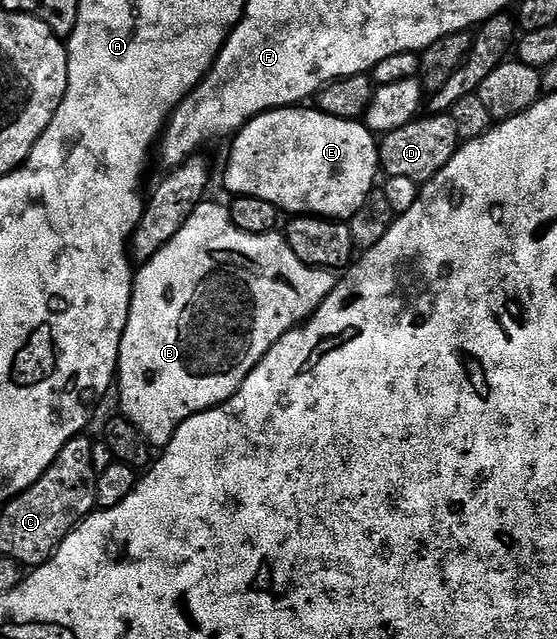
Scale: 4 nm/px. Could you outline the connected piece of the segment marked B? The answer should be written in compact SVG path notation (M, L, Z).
M213 200L201 202L196 208L196 212L192 212L192 216L188 216L184 228L180 228L180 232L176 232L176 236L172 236L172 240L152 260L141 263L134 275L132 304L128 312L128 324L124 328L124 336L120 340L120 356L118 357L118 373L116 375L116 394L118 390L118 398L122 401L121 417L127 418L149 440L151 447L167 446L172 440L176 428L180 428L180 424L184 424L184 420L205 410L210 410L214 406L221 406L232 397L244 384L244 380L252 372L252 368L256 368L256 364L260 364L260 360L264 360L267 352L290 330L305 322L307 318L312 317L318 311L320 304L334 291L335 281L335 271L317 270L304 264L300 260L300 256L296 256L296 252L292 252L292 248L281 233L249 234L240 232L240 228L236 228L236 224L232 224L232 216L225 205L217 206Z

